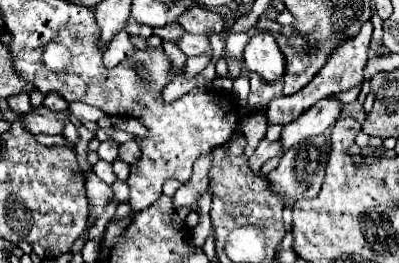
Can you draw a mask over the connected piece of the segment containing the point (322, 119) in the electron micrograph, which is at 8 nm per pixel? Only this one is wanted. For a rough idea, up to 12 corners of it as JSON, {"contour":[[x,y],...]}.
{"contour":[[319,100],[283,128],[281,152],[323,134],[337,122],[343,106]]}

